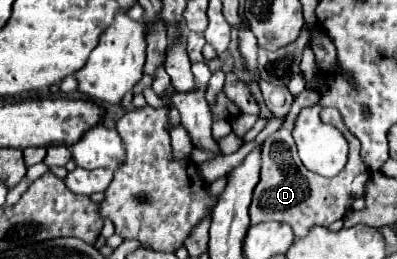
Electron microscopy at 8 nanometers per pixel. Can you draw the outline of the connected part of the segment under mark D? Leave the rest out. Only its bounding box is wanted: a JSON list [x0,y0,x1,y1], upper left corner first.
[249,90,371,236]

